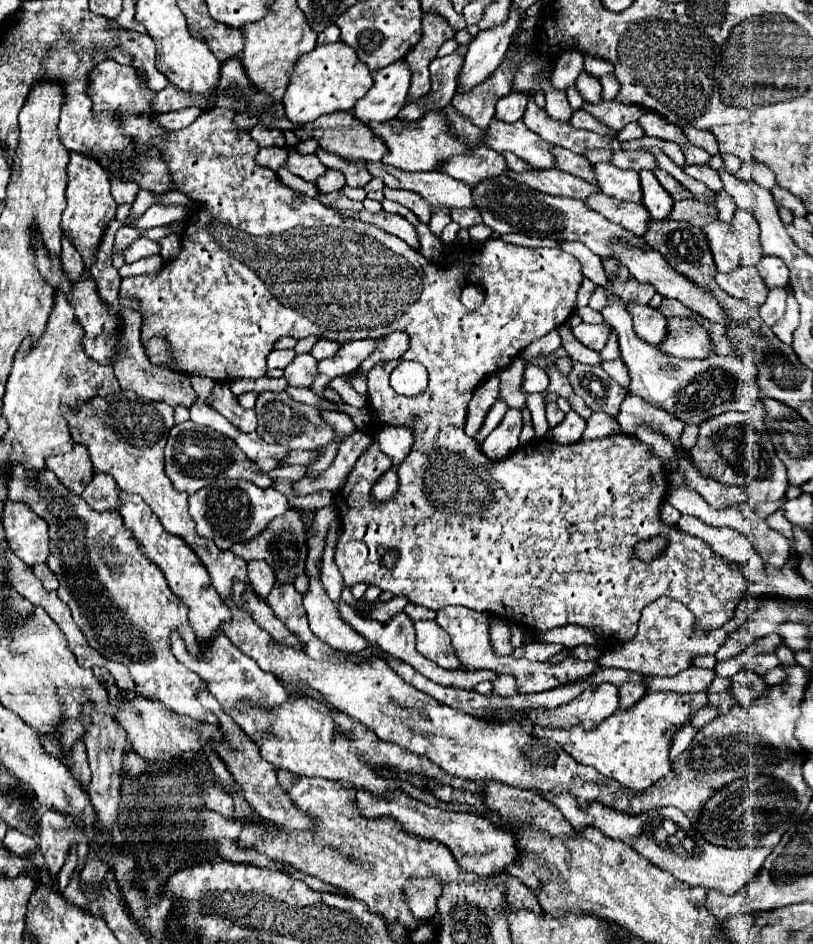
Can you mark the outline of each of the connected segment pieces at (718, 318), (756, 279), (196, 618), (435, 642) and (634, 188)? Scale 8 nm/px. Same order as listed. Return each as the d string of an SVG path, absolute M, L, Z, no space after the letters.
M618 250L618 254L614 254L614 258L626 266L630 270L630 274L638 280L638 282L650 282L652 286L656 286L658 294L666 296L666 298L676 298L680 300L684 306L688 306L692 312L700 314L702 318L710 320L710 322L720 322L720 324L730 324L730 318L726 316L724 308L718 304L718 300L710 294L710 290L694 284L692 280L688 280L686 276L682 276L680 272L676 272L662 254L658 254L656 250L648 250L646 254L642 254L642 250Z
M754 266L738 268L732 272L718 272L716 282L732 298L746 300L750 306L762 306L766 302L768 288Z
M122 494L120 516L124 518L124 526L128 530L132 530L132 536L138 542L142 554L164 572L170 590L190 608L190 622L192 622L198 642L206 644L206 642L214 640L214 636L218 636L218 632L222 630L220 626L224 622L230 622L232 616L230 616L230 608L216 594L206 566L198 560L198 556L192 552L192 548L180 536L174 536L162 528L162 524L158 522L158 518L154 518L152 510L148 508L148 504L142 498L138 498L134 494Z
M418 620L414 622L414 628L416 648L420 654L430 658L444 670L464 670L464 666L456 658L450 636L434 620Z
M598 162L592 164L596 172L596 182L600 190L612 198L618 200L632 200L632 202L642 202L642 190L640 190L640 176L638 172L628 172L620 170L612 164Z

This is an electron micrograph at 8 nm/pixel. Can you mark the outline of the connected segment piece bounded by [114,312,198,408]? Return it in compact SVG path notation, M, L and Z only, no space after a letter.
M126 312L122 316L122 336L120 336L120 344L118 344L118 358L114 362L114 374L120 382L120 386L124 390L132 390L142 398L150 398L150 400L162 400L170 406L184 406L190 408L196 402L196 392L190 386L190 378L182 372L174 372L174 370L164 370L158 368L154 364L150 364L150 360L146 358L146 352L142 350L142 342L140 342L140 324L142 324L142 316L136 312Z

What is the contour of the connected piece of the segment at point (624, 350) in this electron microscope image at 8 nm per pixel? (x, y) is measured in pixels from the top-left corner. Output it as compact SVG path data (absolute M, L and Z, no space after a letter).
M612 294L610 298L612 304L602 310L602 316L618 332L620 358L630 372L630 394L694 426L700 426L702 422L730 410L750 412L754 408L754 404L758 402L758 386L756 366L752 362L746 364L738 356L710 356L706 360L682 360L664 356L656 346L650 346L636 336L636 332L632 330L632 318L622 306L622 300Z

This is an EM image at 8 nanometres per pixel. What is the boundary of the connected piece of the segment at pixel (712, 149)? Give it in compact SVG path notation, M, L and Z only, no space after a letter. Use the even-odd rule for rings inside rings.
M690 126L682 128L682 132L684 132L684 136L688 138L690 144L694 144L698 148L704 148L712 156L718 154L718 142L716 142L716 138L710 132L706 132L706 130L694 130Z

